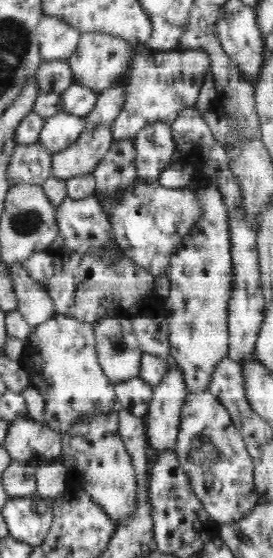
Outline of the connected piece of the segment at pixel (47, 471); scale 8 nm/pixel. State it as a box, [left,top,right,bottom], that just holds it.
[35,462,69,500]

